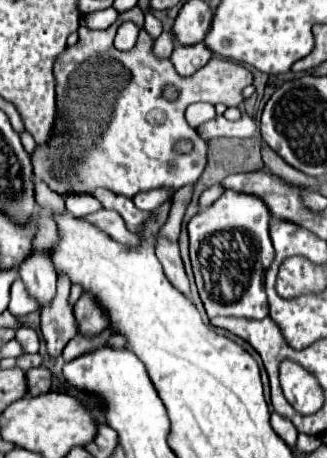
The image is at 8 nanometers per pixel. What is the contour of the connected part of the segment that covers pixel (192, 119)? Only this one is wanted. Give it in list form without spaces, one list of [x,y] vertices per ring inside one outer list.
[[[194,103],[186,109],[186,121],[194,129],[198,129],[206,121],[212,121],[214,117],[216,117],[216,111],[214,111],[214,105],[210,103]]]

